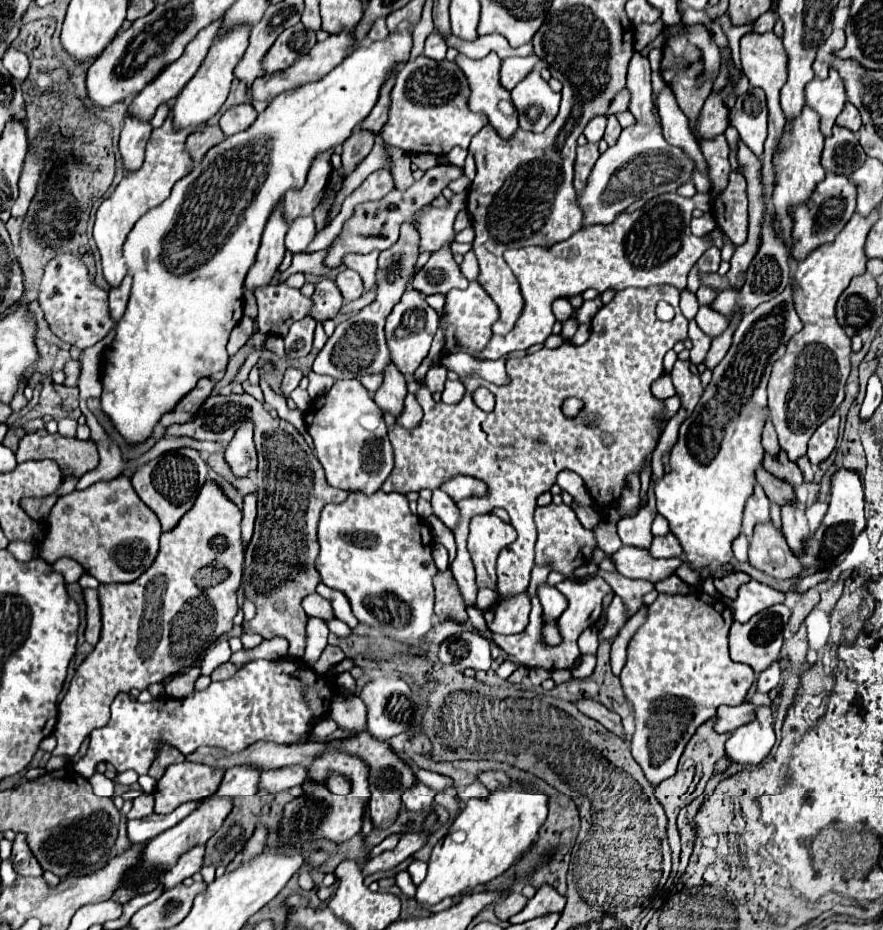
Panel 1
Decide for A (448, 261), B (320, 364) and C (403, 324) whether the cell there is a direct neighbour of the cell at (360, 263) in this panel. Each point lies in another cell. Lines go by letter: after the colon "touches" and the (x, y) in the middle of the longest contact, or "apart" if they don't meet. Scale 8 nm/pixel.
A: apart
B: touches (376, 269)
C: apart

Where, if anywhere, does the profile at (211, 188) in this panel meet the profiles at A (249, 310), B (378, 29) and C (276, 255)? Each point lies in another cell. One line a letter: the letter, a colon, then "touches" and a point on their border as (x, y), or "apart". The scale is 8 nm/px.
A: touches (243, 301)
B: touches (377, 41)
C: touches (259, 245)

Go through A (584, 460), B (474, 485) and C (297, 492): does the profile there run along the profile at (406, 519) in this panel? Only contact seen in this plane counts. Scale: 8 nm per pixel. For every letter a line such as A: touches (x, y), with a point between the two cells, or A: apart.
A: touches (393, 491)
B: apart
C: touches (316, 533)

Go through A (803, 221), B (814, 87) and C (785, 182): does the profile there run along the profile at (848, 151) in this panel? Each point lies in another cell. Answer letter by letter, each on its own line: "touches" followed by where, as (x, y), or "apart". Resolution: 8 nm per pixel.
A: touches (838, 173)
B: touches (831, 132)
C: touches (821, 156)

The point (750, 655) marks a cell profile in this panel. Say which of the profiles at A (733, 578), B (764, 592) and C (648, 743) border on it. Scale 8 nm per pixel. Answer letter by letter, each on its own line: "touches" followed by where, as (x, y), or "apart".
A: apart
B: touches (758, 613)
C: touches (731, 657)

